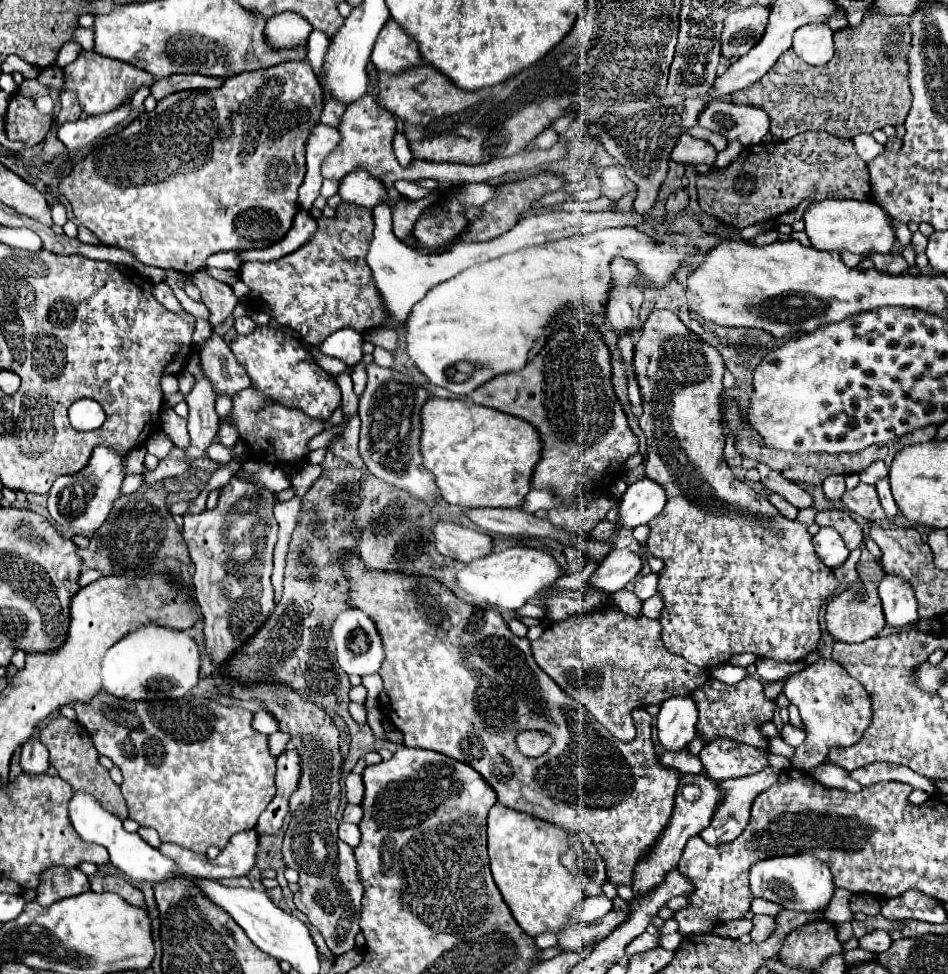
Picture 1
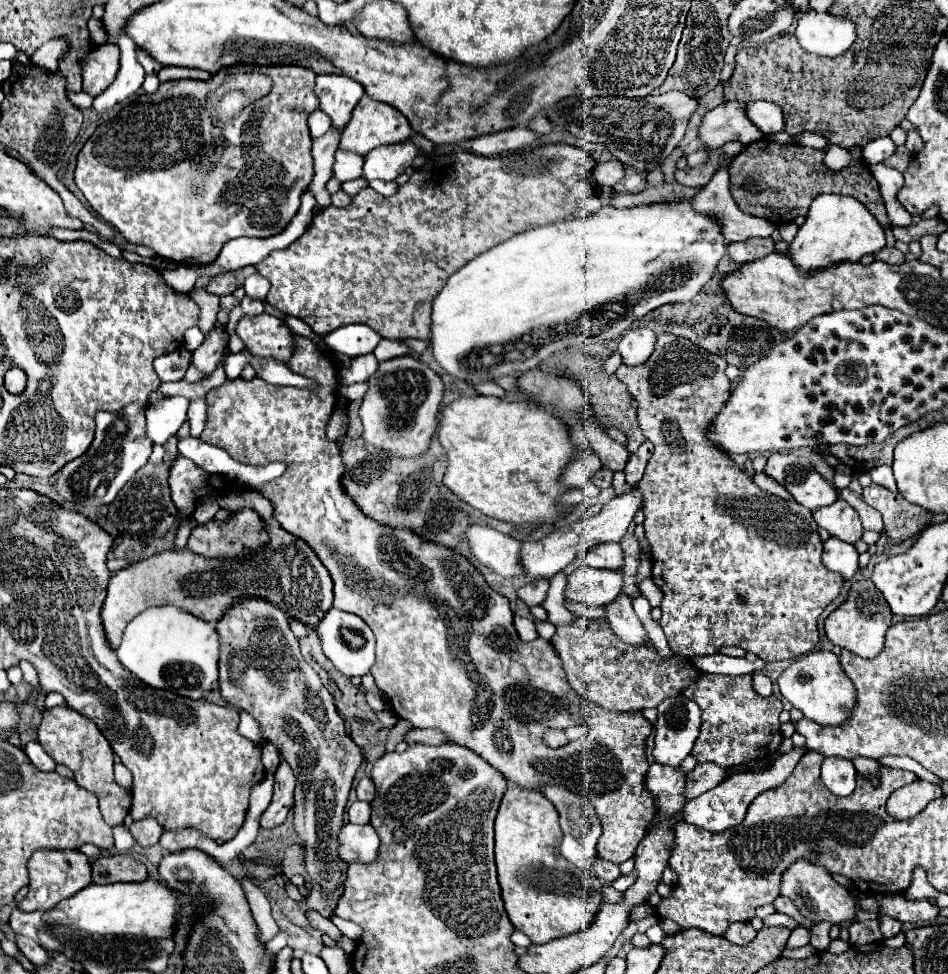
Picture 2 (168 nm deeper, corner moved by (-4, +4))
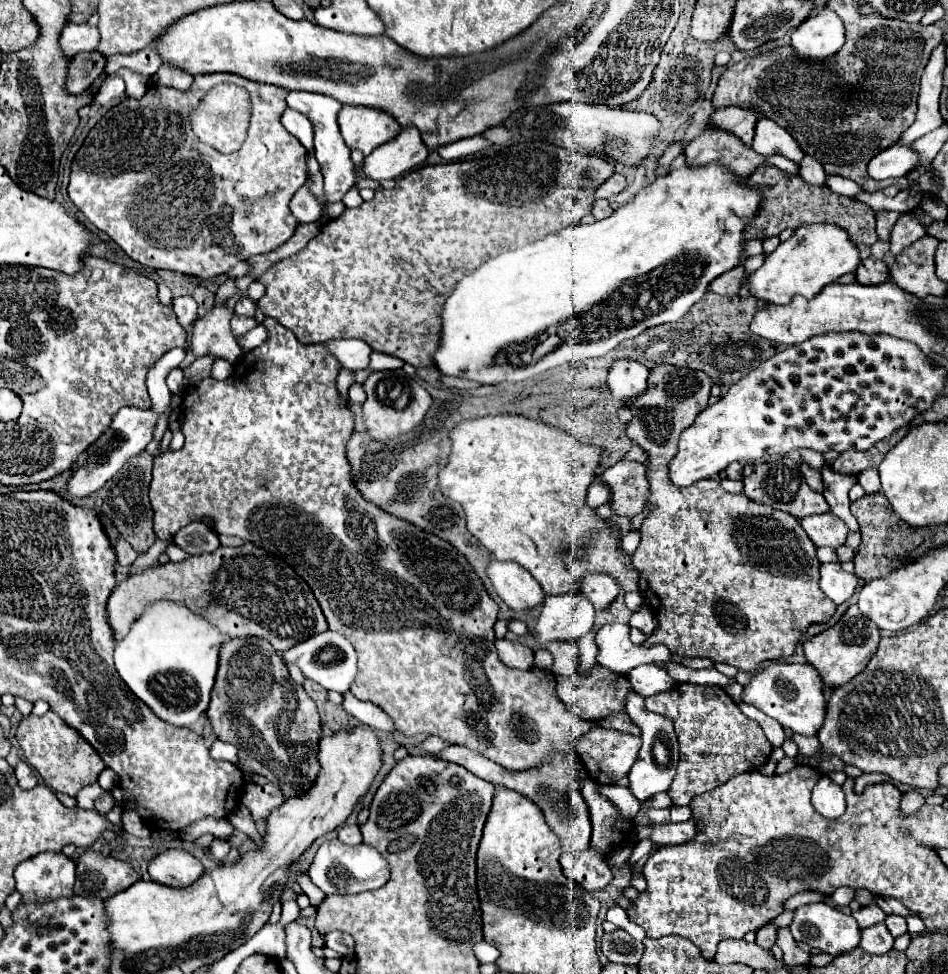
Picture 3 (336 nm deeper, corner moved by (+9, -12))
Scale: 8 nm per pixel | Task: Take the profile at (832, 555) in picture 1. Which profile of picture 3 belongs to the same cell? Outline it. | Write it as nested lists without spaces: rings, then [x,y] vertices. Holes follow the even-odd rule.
[[[829,562],[829,564],[821,564],[819,568],[819,586],[821,590],[835,602],[847,602],[855,588],[857,588],[857,576],[855,574],[847,574],[839,562]]]

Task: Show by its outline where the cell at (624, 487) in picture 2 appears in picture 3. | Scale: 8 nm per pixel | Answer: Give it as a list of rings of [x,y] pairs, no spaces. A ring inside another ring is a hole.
[[[619,462],[601,474],[601,482],[607,484],[611,498],[609,506],[617,516],[637,516],[647,498],[645,466],[639,462]]]

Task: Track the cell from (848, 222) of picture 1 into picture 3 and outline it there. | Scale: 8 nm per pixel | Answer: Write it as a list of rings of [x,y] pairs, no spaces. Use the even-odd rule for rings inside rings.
[[[805,224],[797,228],[787,242],[781,242],[771,254],[767,254],[765,264],[753,272],[751,294],[771,304],[789,304],[795,296],[813,298],[821,288],[829,286],[843,274],[855,272],[859,264],[859,248],[845,228],[839,228],[837,224]]]

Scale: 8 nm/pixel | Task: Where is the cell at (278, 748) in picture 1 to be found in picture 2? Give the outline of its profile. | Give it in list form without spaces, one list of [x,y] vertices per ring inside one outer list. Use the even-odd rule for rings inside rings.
[[[264,742],[264,744],[262,744],[262,764],[264,764],[264,768],[266,768],[266,770],[276,768],[278,762],[280,762],[278,748],[276,748],[274,744],[270,744],[270,742]]]

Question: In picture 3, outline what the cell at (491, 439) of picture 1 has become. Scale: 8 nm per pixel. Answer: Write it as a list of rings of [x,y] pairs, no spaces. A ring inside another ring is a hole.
[[[497,414],[459,422],[451,434],[451,454],[439,470],[439,490],[443,496],[459,502],[467,516],[467,530],[497,558],[523,566],[541,584],[545,594],[579,592],[583,572],[607,572],[623,590],[637,590],[637,570],[631,568],[623,554],[617,530],[595,516],[585,504],[585,494],[599,466],[601,450],[583,446],[567,432],[543,422],[517,416]]]

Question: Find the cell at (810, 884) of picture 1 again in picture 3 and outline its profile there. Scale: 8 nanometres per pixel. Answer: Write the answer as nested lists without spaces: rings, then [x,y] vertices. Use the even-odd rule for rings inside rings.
[[[805,904],[805,906],[799,906],[793,912],[793,922],[791,922],[789,930],[791,930],[795,940],[807,942],[809,946],[819,948],[819,950],[823,950],[823,952],[827,952],[831,956],[839,956],[843,952],[849,952],[849,950],[857,948],[859,936],[861,936],[861,930],[859,930],[855,918],[839,912],[837,908],[833,908],[829,904]]]

